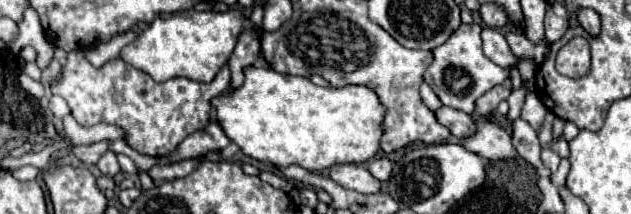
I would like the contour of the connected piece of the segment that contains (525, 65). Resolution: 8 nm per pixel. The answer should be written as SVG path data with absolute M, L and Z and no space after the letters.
M522 58L520 60L520 64L518 64L518 70L520 70L520 76L522 76L522 80L524 80L524 84L532 78L532 74L534 74L534 68L536 68L536 62L534 60L530 60L530 58Z

